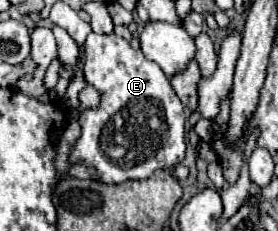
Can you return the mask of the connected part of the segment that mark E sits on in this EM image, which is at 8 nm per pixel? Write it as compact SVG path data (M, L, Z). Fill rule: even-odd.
M89 33L85 41L87 59L85 59L85 79L101 91L99 109L89 109L81 113L81 137L71 151L71 163L93 165L103 183L125 183L131 179L147 179L157 169L169 169L183 161L185 157L185 107L177 99L169 79L149 61L139 49L131 49L129 41L111 35Z

